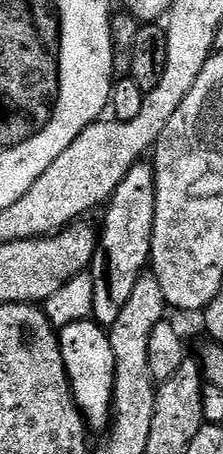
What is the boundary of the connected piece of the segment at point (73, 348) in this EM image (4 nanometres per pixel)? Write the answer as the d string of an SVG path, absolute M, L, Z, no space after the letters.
M94 320L75 322L59 327L60 351L66 364L74 400L89 431L107 431L112 417L112 389L114 388L114 352L110 348L108 330Z

